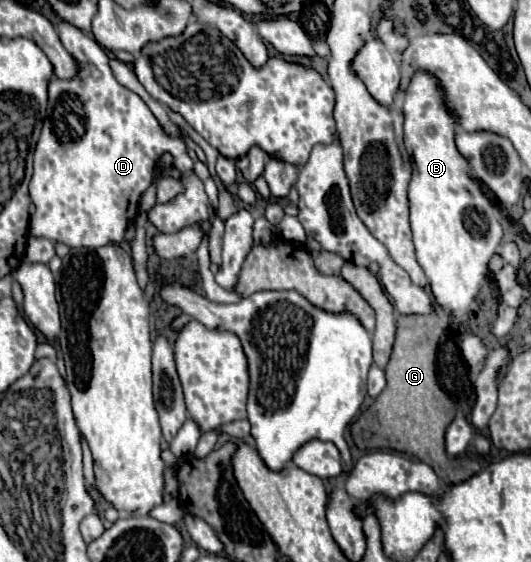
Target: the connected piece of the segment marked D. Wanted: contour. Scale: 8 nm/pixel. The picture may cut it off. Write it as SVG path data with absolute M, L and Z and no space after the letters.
M65 21L59 23L59 37L63 47L75 59L79 71L71 79L53 77L49 81L49 105L43 119L43 131L35 147L33 177L29 183L29 197L35 205L35 213L29 219L29 237L45 237L73 249L99 249L103 245L123 241L125 229L137 217L139 197L151 185L153 167L163 153L173 155L174 165L181 173L193 170L194 162L187 153L184 140L165 135L147 103L115 79L109 55L93 37Z

